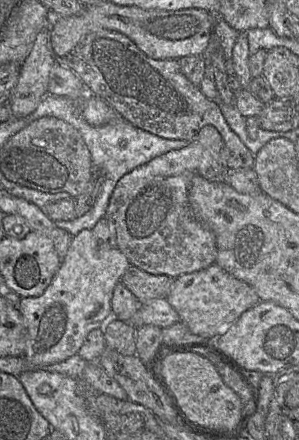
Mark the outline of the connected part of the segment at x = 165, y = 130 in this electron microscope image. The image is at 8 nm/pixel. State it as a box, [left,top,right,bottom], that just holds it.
[56,29,255,169]

